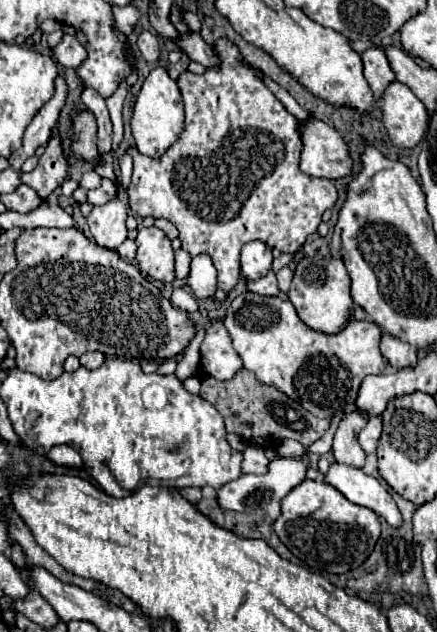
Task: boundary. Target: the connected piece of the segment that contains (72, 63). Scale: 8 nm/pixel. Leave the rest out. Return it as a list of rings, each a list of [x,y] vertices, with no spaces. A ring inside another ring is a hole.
[[[64,25],[62,29],[64,29],[64,39],[54,47],[54,57],[56,57],[56,61],[58,61],[62,67],[76,69],[76,67],[80,67],[80,65],[86,61],[88,53],[86,53],[86,49],[78,43],[78,39],[76,39],[76,29],[66,27],[66,25]]]

